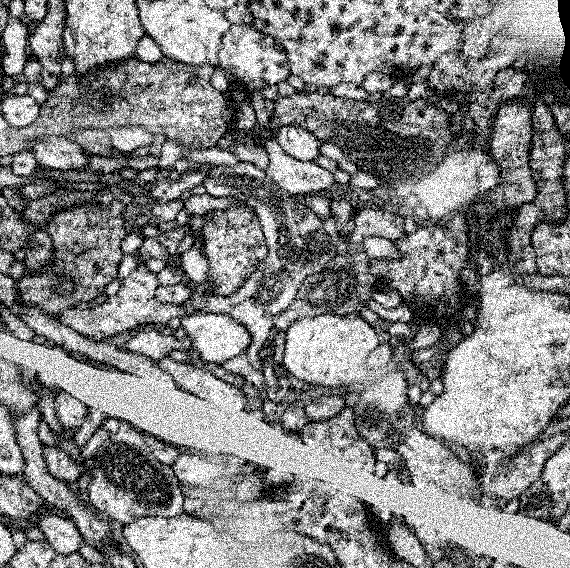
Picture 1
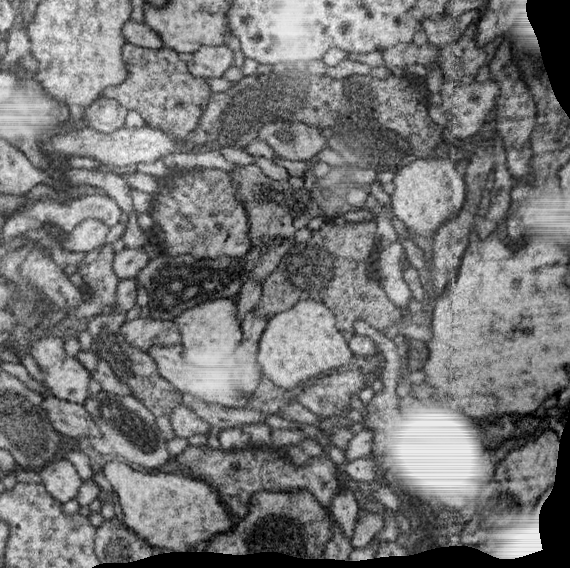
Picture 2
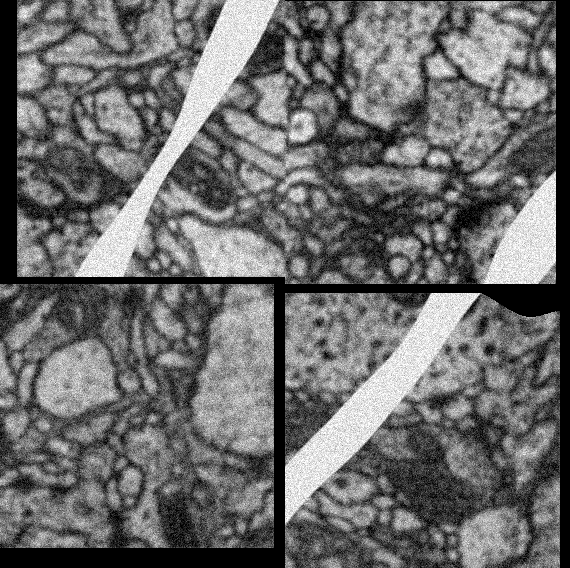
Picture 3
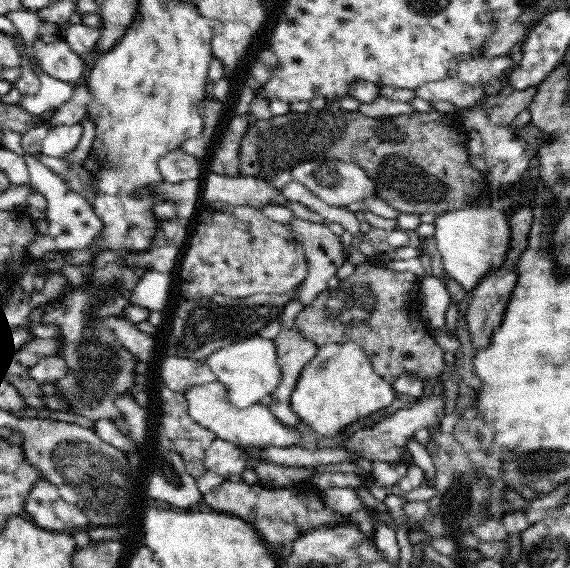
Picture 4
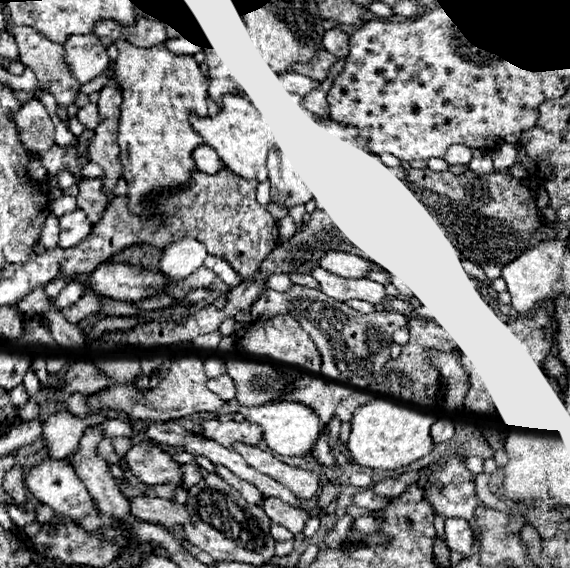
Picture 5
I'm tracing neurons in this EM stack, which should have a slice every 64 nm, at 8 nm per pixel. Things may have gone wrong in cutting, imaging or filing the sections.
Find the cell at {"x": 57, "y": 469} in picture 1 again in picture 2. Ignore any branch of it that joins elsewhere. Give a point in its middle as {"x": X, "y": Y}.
{"x": 68, "y": 418}

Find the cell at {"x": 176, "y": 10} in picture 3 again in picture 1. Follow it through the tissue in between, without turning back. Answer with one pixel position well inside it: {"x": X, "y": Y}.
{"x": 171, "y": 275}

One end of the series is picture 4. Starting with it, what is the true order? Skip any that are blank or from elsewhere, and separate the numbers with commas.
4, 2, 3, 5, 1

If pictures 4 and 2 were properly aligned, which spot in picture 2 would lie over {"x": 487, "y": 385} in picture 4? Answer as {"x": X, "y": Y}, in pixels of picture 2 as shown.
{"x": 442, "y": 343}

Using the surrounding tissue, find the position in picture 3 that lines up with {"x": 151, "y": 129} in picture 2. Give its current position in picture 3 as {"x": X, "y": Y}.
{"x": 453, "y": 162}

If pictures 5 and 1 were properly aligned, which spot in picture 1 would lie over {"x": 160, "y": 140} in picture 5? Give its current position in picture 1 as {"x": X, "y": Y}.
{"x": 106, "y": 33}

